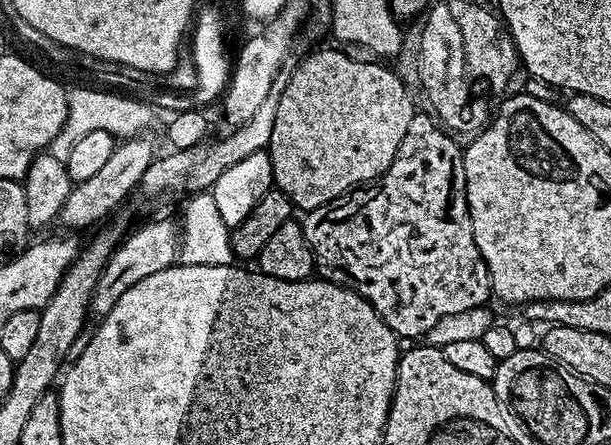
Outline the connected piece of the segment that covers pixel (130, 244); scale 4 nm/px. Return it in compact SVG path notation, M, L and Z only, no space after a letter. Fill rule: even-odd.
M166 215L159 217L157 219L150 219L147 220L145 223L142 223L146 225L140 226L139 229L131 228L129 232L127 232L124 240L119 243L118 248L114 250L114 253L108 259L108 263L104 267L104 271L102 272L102 274L100 275L100 279L96 283L96 291L94 292L94 294L92 295L92 299L90 300L90 312L91 314L93 314L95 318L101 319L106 317L108 315L108 311L112 311L112 307L120 299L120 295L124 295L124 291L128 291L128 287L136 287L136 283L138 282L138 277L142 279L148 279L148 275L156 275L156 271L164 271L169 265L173 265L175 264L175 262L178 261L178 250L180 248L180 229L179 226L175 224L175 222L173 225L173 223L169 221L170 219L171 218ZM134 257L142 257L142 269L138 271L138 277L136 276L136 272L134 273L134 261L133 261Z

